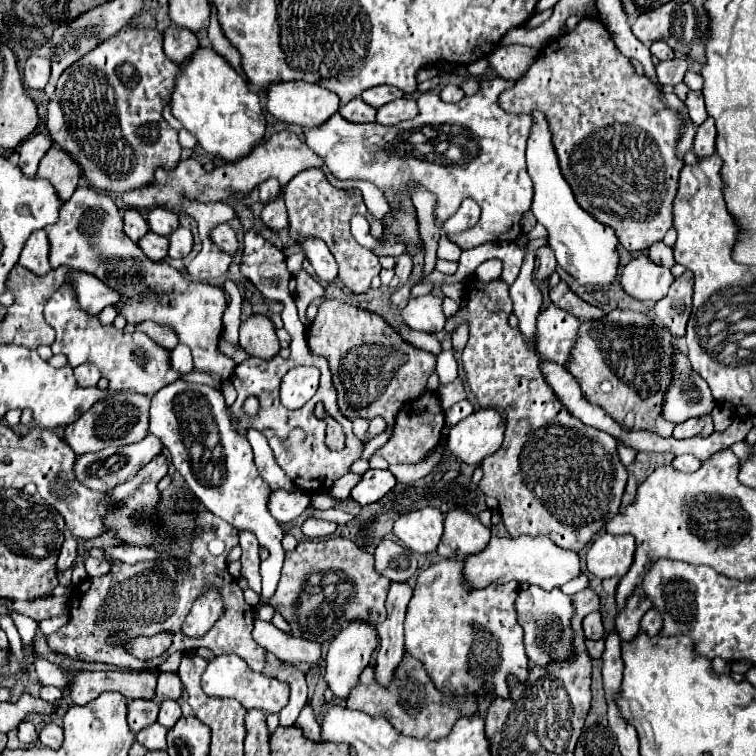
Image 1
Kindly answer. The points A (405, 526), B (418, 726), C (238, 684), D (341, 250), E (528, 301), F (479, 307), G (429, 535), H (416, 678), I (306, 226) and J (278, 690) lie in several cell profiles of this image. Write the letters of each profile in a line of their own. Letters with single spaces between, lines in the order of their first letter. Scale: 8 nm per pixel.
A G
B H
C J
D I
E
F

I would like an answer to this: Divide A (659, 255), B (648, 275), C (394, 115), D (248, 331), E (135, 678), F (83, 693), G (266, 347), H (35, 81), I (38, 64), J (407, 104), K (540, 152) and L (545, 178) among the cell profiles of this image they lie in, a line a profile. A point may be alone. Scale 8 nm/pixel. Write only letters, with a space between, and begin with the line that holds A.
A
B
C J
D G
E F
H I
K L

